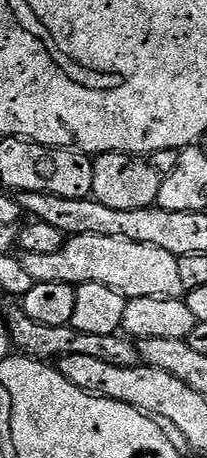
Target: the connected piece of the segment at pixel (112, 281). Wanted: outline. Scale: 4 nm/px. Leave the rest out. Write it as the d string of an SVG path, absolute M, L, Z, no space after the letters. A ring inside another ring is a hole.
M73 236L64 239L57 254L29 254L21 256L25 271L37 282L65 282L66 284L88 284L97 282L109 286L128 298L146 296L169 296L179 298L184 295L181 273L177 270L178 256L161 250L161 246L129 242L125 238L105 238L104 236Z

